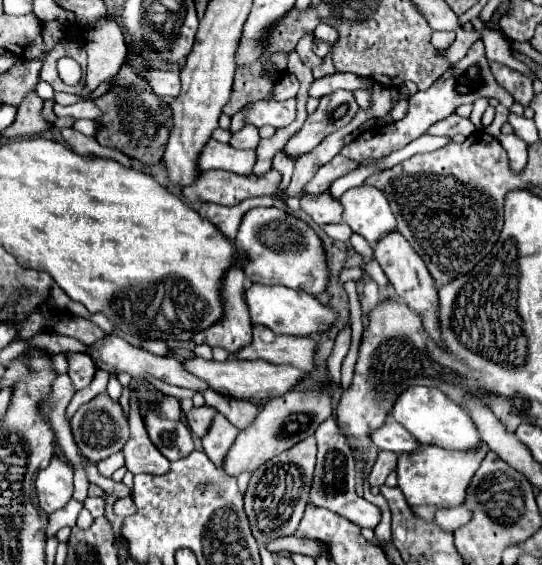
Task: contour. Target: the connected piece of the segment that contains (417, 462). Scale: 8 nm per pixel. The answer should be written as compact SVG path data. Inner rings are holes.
M483 442L479 444L479 448L467 450L467 452L420 444L419 450L414 454L399 456L399 462L397 462L399 488L403 490L409 506L421 506L421 504L435 504L437 508L459 506L463 502L467 484L471 482L473 474L483 462L483 456L487 456L487 444Z

